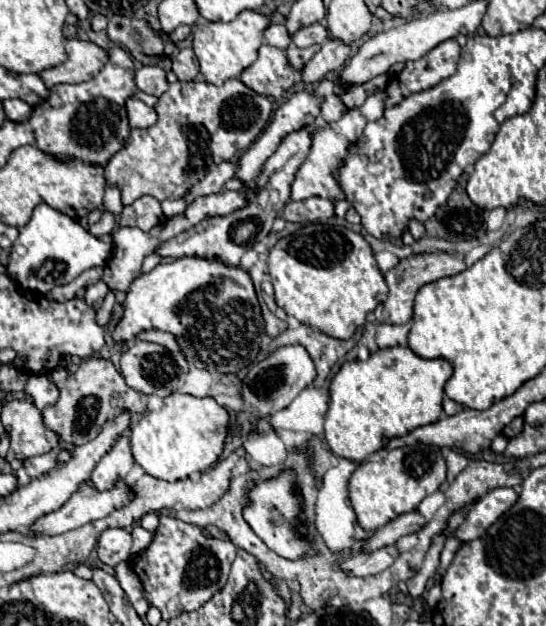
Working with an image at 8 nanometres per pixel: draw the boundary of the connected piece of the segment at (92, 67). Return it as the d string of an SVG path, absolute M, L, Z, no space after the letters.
M79 38L67 40L65 50L67 60L63 64L41 72L47 88L53 88L55 84L79 84L91 80L105 66L105 60L109 56L105 48Z

